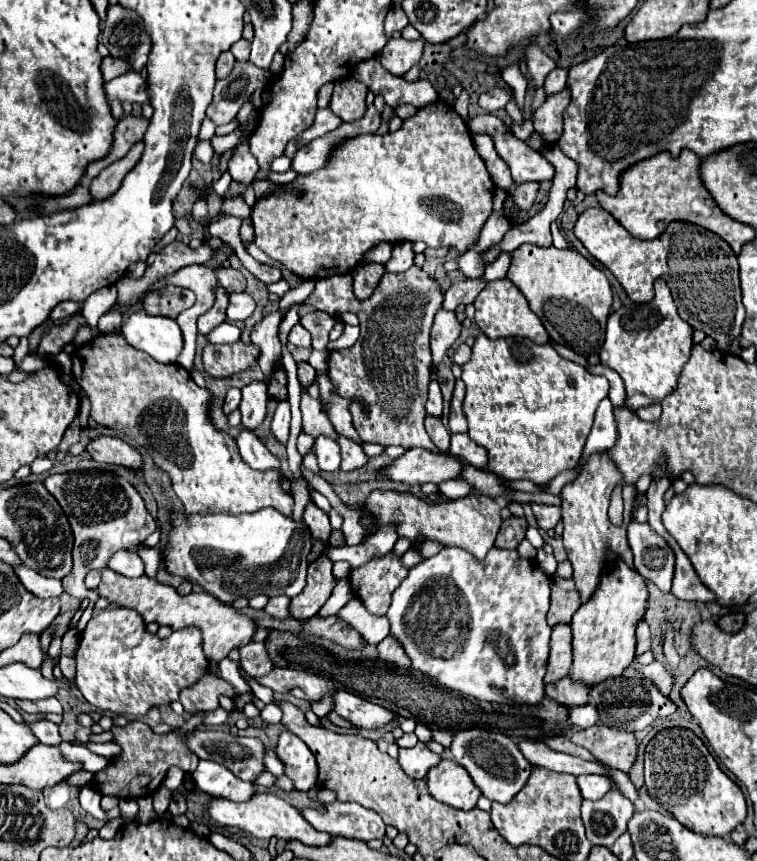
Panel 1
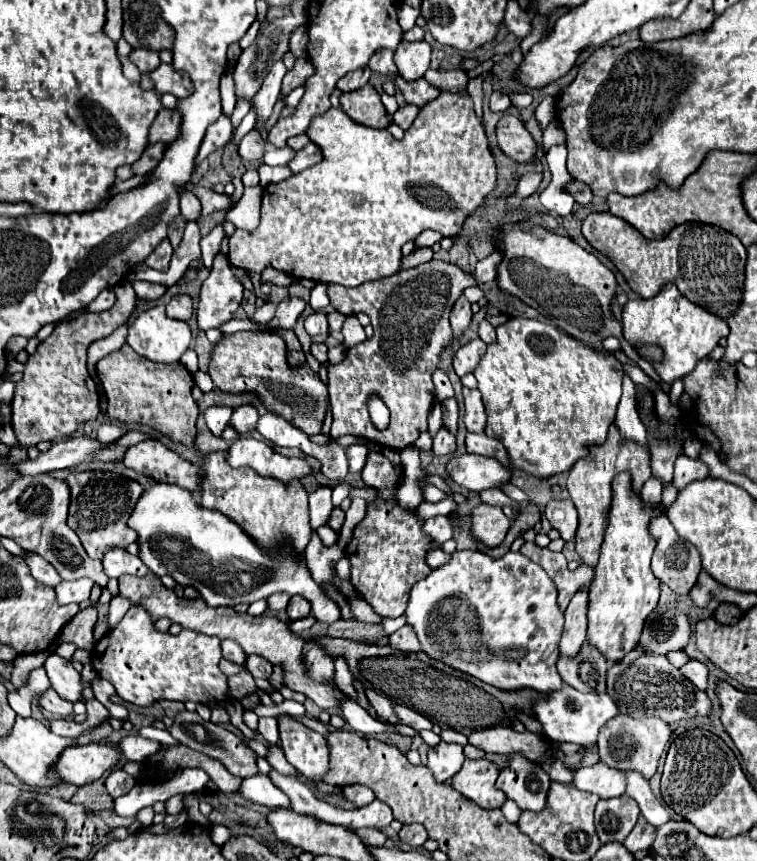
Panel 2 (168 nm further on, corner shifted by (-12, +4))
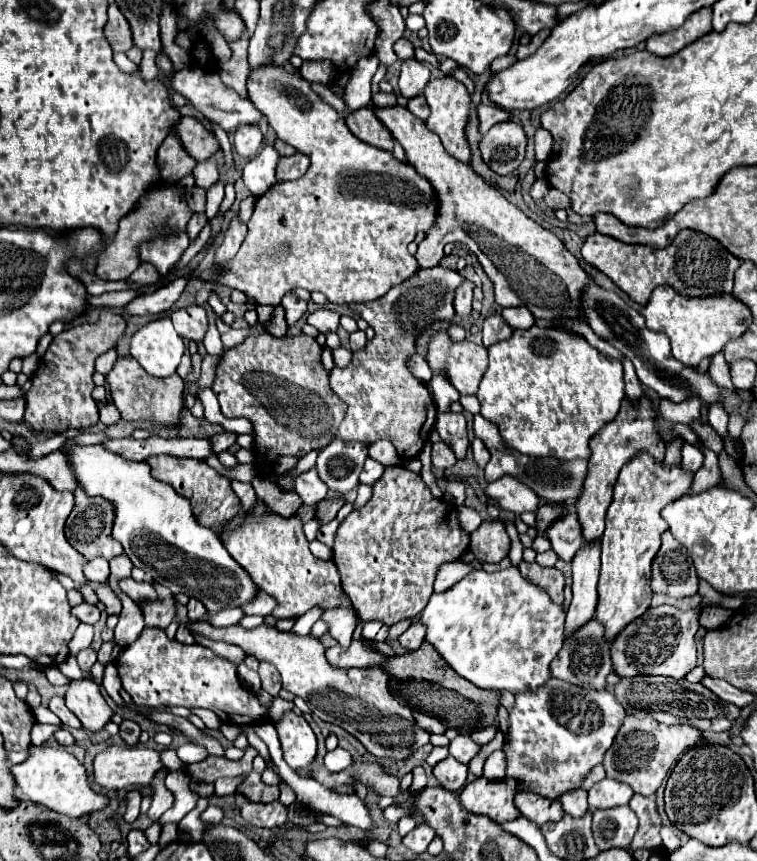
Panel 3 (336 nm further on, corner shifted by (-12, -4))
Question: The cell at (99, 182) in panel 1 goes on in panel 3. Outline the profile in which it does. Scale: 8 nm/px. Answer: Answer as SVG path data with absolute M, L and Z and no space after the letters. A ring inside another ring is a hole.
M171 133L163 141L163 145L159 147L157 163L159 163L161 177L163 177L165 183L177 183L177 181L181 181L197 165L197 161L191 159L191 155L187 155L185 147L181 145L181 139L175 133Z

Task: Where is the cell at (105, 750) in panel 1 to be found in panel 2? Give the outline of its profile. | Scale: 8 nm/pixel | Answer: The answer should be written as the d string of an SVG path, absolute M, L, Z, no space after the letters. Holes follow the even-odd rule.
M131 733L119 741L119 749L129 761L145 761L159 749L159 743L143 739L137 733Z

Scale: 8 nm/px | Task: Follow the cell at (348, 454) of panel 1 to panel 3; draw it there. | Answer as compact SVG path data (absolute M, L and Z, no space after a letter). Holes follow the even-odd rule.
M401 465L387 467L383 477L373 485L373 497L367 505L353 509L335 533L333 563L341 577L341 589L349 597L361 621L381 621L395 625L401 619L415 617L427 605L433 593L433 583L443 563L457 561L469 549L469 533L459 525L457 507L431 495L419 473Z

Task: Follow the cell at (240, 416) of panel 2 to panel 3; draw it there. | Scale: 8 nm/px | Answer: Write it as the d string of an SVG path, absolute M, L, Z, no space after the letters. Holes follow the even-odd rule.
M219 433L219 435L215 435L215 437L211 437L209 441L211 441L211 449L213 449L213 455L219 455L221 451L227 451L231 445L235 445L235 439L237 439L237 435L235 433Z

